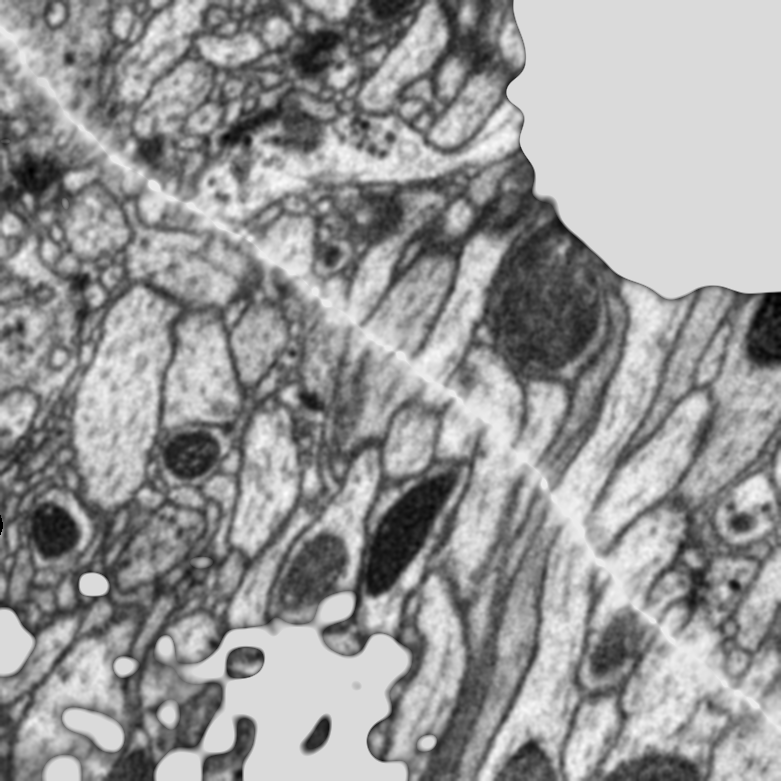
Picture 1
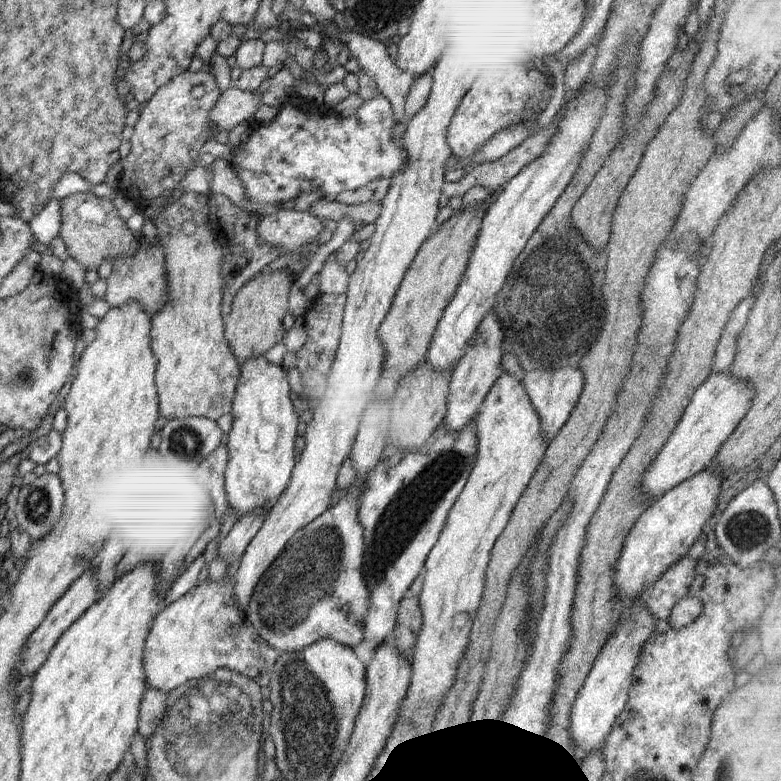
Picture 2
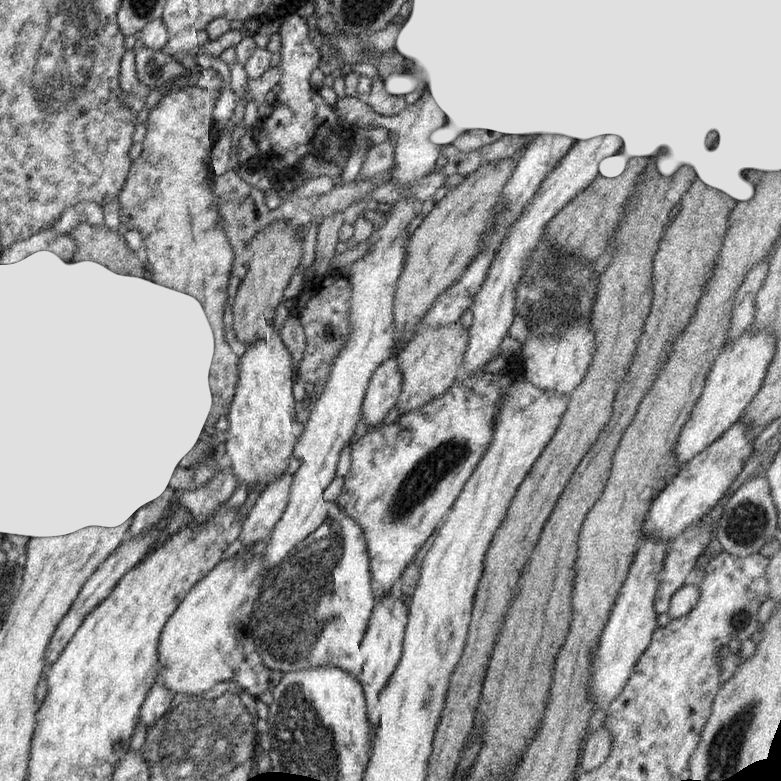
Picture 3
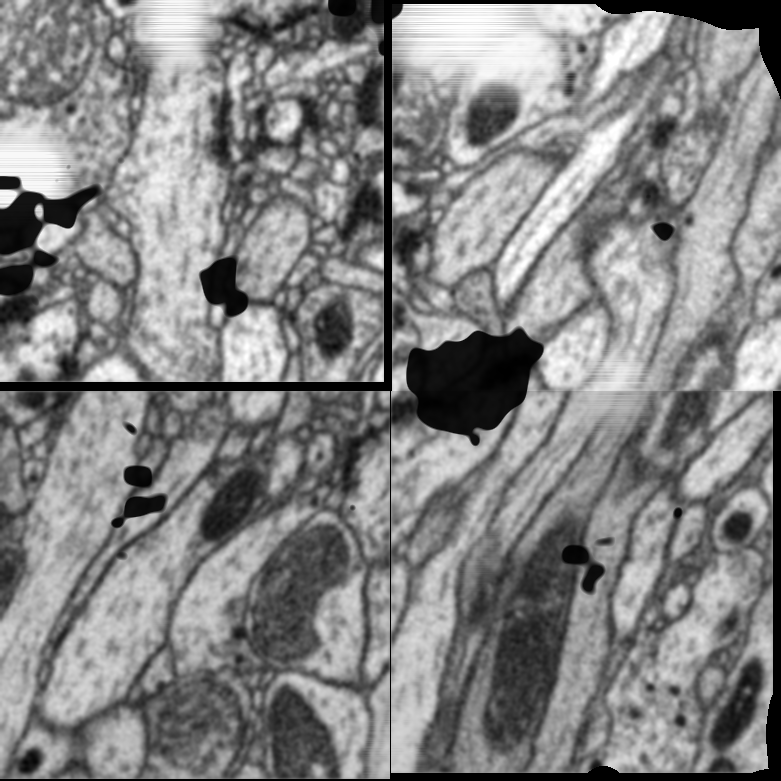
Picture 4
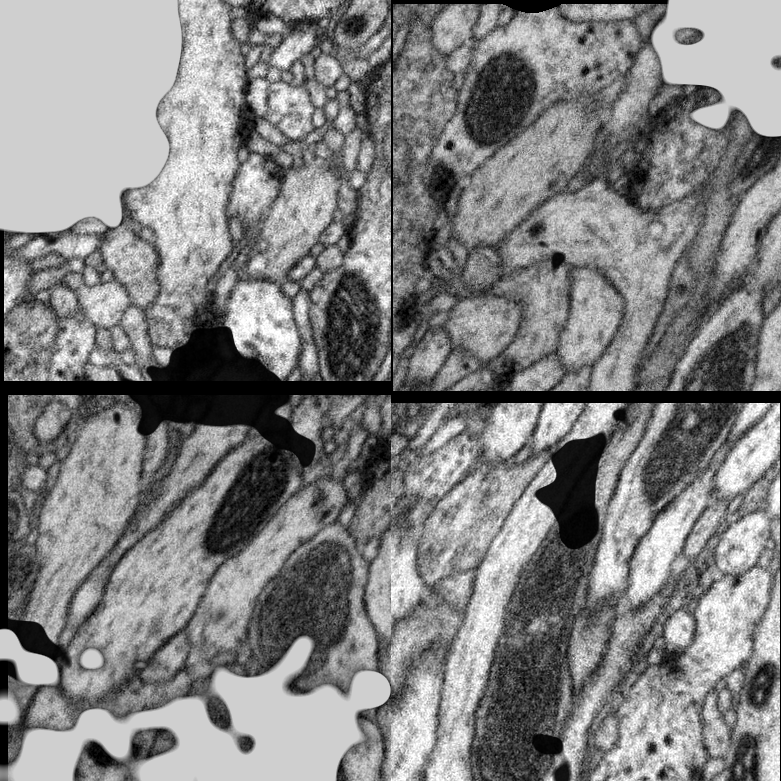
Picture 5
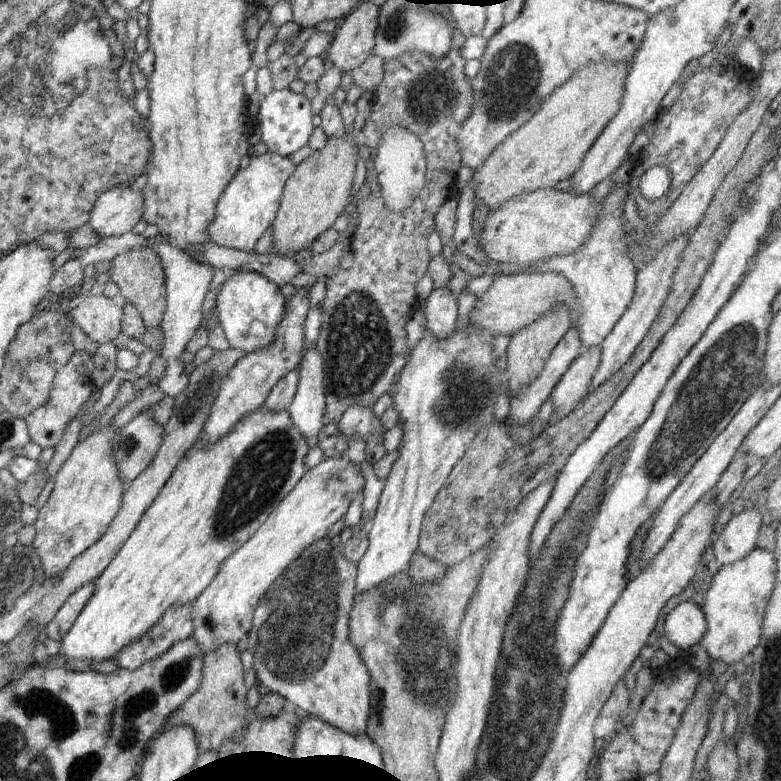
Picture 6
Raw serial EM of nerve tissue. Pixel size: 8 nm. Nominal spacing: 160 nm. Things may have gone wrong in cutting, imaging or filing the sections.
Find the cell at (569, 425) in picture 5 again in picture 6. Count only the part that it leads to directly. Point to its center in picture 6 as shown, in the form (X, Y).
(572, 389)

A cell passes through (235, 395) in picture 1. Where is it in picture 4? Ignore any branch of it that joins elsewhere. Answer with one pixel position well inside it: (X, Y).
(173, 195)

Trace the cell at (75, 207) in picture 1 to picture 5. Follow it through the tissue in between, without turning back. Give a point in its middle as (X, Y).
(135, 264)

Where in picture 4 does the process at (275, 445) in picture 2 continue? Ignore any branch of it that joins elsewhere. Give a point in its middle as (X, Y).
(255, 353)

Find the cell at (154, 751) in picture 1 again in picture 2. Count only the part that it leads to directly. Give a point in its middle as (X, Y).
(153, 706)

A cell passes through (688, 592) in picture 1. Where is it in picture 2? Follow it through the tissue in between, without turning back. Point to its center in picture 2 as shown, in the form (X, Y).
(674, 584)

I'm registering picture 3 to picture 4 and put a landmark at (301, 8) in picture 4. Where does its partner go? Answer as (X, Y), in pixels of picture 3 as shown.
(306, 6)

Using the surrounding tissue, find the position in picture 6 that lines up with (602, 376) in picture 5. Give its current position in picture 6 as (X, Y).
(600, 373)

